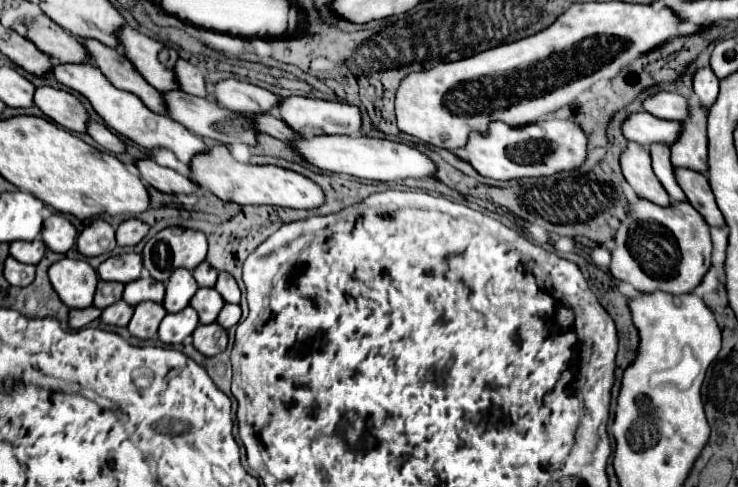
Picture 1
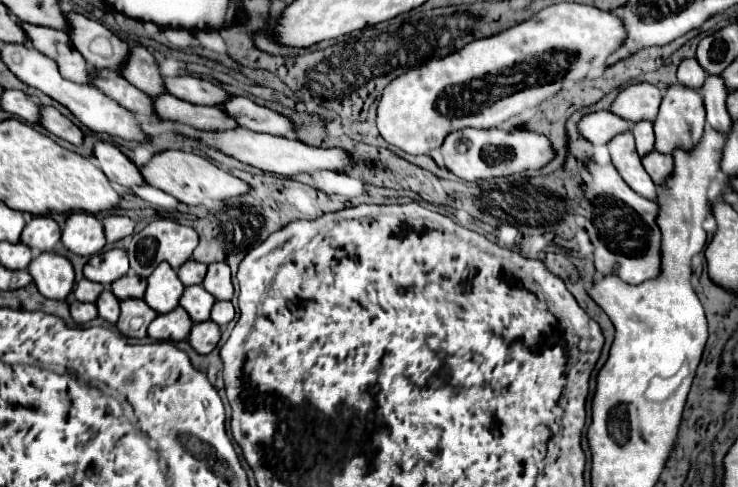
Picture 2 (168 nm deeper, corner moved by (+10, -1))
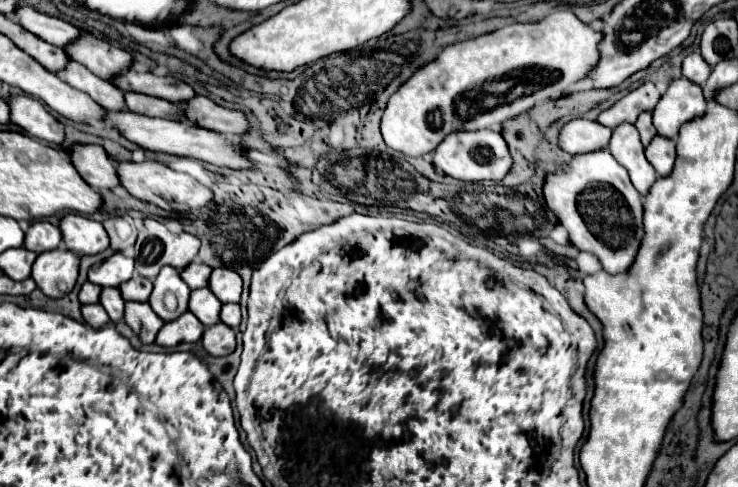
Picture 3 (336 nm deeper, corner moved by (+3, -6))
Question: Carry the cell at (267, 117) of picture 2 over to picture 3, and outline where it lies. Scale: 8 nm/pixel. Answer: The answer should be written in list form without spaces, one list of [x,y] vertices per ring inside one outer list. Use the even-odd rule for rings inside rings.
[[[194,96],[182,106],[184,118],[198,124],[200,128],[214,130],[226,136],[242,136],[248,130],[246,116],[238,110],[228,110],[214,104],[206,96]]]

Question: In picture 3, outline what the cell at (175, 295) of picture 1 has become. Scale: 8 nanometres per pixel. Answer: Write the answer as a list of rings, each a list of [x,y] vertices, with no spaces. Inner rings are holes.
[[[164,266],[160,270],[160,274],[156,276],[154,280],[154,290],[150,294],[150,300],[148,304],[152,306],[152,310],[164,320],[164,322],[170,322],[174,318],[178,318],[182,312],[188,310],[188,296],[190,296],[190,288],[186,286],[186,282],[182,282],[178,270],[174,270],[172,266]],[[164,292],[174,292],[178,296],[178,308],[176,312],[168,312],[164,306],[162,306],[162,296]]]

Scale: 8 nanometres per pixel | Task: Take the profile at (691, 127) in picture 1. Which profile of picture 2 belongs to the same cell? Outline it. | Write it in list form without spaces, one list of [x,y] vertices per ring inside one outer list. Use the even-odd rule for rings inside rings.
[[[673,85],[667,89],[657,121],[655,125],[655,149],[665,155],[673,155],[677,149],[683,149],[685,153],[691,153],[693,145],[699,143],[703,137],[703,127],[705,127],[705,105],[703,97],[699,91],[683,87],[683,85]]]

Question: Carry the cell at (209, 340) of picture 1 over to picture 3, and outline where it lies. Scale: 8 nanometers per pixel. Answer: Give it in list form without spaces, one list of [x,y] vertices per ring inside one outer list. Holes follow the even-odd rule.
[[[222,322],[216,326],[208,326],[202,334],[202,346],[210,356],[228,356],[236,350],[234,330]]]

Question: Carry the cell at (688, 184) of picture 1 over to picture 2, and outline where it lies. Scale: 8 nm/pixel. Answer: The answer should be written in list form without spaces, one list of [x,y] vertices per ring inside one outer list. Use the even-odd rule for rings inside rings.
[[[649,153],[649,157],[643,157],[643,167],[645,171],[651,175],[653,183],[657,187],[663,187],[667,177],[673,173],[673,157],[671,155],[663,155],[663,153]]]

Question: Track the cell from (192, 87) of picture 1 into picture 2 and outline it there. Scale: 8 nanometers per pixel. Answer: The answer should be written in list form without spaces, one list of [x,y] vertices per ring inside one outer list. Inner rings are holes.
[[[137,45],[133,47],[133,53],[129,55],[129,61],[127,61],[127,67],[123,69],[123,77],[133,83],[135,87],[143,89],[145,93],[149,95],[161,95],[161,93],[167,93],[167,87],[165,87],[165,79],[159,71],[159,65],[153,57],[153,53],[143,47],[143,45]]]

